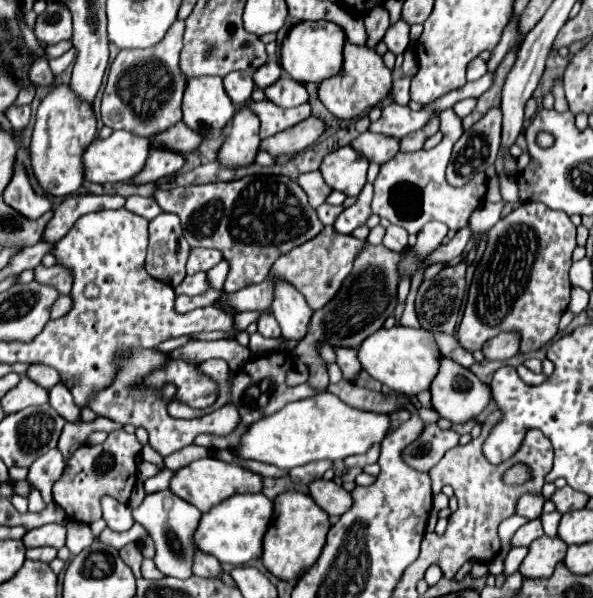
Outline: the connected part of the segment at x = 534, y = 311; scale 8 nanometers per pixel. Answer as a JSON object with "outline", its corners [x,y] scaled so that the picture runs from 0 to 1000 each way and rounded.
{"outline":[[[887,338],[863,358],[843,365],[823,388],[820,418],[803,448],[799,468],[793,475],[789,508],[782,518],[779,542],[772,548],[772,572],[789,589],[813,585],[816,572],[840,562],[843,555],[877,559],[877,589],[904,589],[924,575],[938,555],[948,522],[954,522],[965,477],[958,468],[958,452],[965,443],[965,418],[971,415],[971,378],[944,351],[927,351],[911,338]]]}

